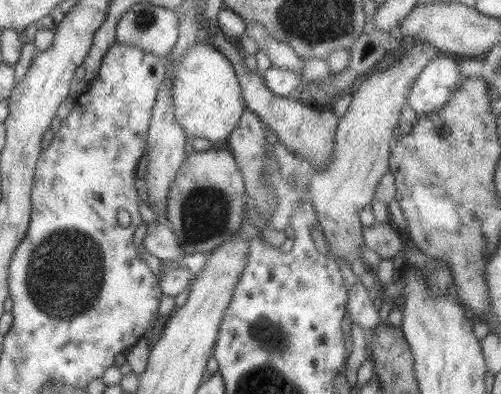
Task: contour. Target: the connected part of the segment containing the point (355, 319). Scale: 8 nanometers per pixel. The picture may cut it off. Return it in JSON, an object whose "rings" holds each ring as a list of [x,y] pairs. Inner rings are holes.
{"rings":[[[360,281],[354,283],[351,289],[346,291],[345,311],[350,323],[357,323],[355,326],[361,329],[373,330],[379,323],[379,312],[367,292]]]}

